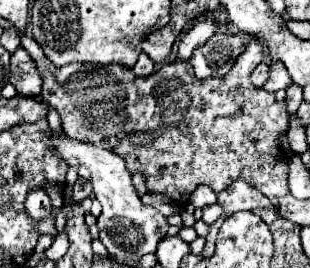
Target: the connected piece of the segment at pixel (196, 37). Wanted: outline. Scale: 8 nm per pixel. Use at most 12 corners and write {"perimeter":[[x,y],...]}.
{"perimeter":[[209,18],[197,20],[179,42],[175,60],[189,62],[217,26]]}

